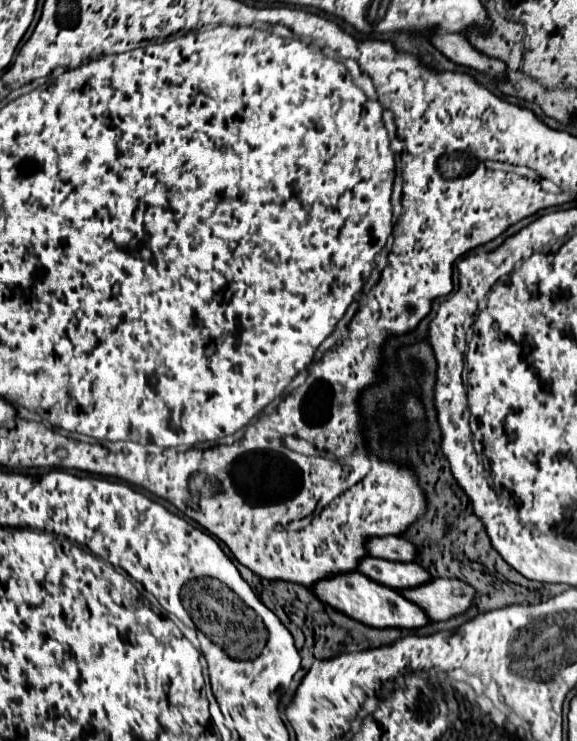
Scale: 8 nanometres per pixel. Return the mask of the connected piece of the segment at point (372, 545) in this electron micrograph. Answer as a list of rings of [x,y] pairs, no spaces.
[[[386,536],[386,538],[372,538],[368,542],[368,554],[374,558],[384,558],[392,562],[412,562],[416,560],[416,548],[406,538]]]

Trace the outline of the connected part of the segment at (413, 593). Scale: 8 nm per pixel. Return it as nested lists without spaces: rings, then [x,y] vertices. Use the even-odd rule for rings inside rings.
[[[430,580],[414,590],[400,590],[400,594],[414,604],[422,606],[434,622],[450,620],[464,614],[476,596],[476,590],[464,580]],[[458,590],[464,590],[466,596],[458,596]]]

